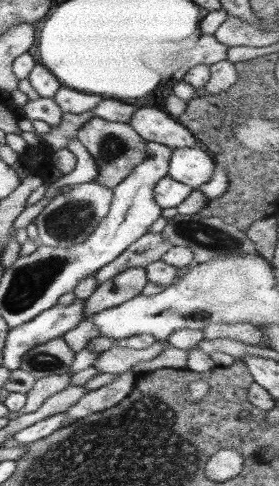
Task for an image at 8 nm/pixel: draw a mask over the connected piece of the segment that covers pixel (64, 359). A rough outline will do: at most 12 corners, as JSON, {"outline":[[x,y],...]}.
{"outline":[[62,337],[26,351],[18,368],[36,380],[64,374],[75,354]]}

